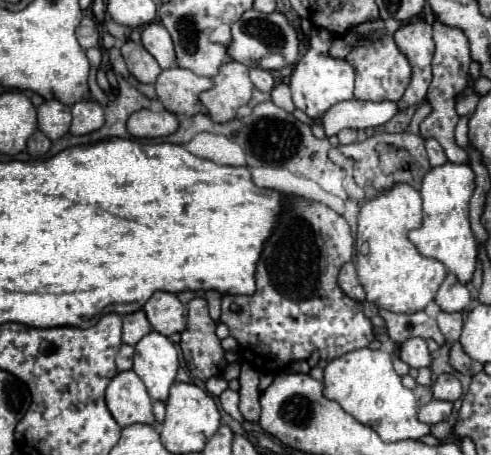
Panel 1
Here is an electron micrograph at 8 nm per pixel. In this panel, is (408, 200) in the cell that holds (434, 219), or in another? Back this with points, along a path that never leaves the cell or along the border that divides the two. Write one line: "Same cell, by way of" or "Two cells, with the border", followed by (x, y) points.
Two cells, with the border (420, 191), (424, 220), (420, 228), (409, 232), (409, 240), (415, 245), (419, 254), (442, 262), (448, 273)

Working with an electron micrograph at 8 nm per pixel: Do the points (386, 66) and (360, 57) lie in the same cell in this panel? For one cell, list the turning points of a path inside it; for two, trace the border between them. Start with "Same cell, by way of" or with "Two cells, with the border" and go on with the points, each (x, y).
Same cell, by way of (371, 59)

